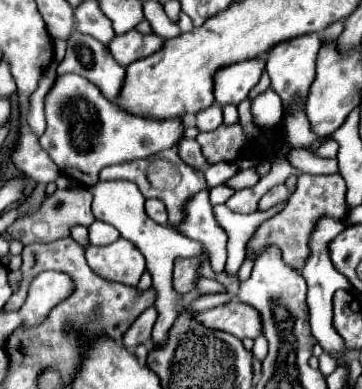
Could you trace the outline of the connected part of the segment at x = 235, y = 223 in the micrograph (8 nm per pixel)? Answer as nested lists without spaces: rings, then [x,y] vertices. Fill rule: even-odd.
[[[277,204],[275,208],[267,210],[267,212],[255,212],[255,214],[237,214],[237,212],[231,212],[227,206],[215,206],[215,218],[219,224],[223,224],[225,232],[229,234],[229,244],[227,244],[227,250],[229,250],[229,258],[227,258],[227,272],[235,274],[237,268],[243,264],[245,260],[245,246],[249,242],[249,238],[253,236],[253,232],[259,228],[259,224],[265,220],[265,218],[271,218],[277,210],[281,212],[281,208],[285,206],[283,204]]]

